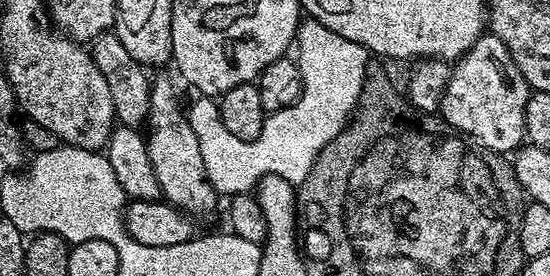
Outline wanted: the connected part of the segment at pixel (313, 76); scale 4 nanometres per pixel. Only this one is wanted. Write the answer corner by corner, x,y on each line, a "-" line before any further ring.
310,18
300,23
294,43
299,44
297,63
303,70
303,93
299,101
270,113
261,126
261,134
252,140
233,138
219,117
219,105
211,98
195,98
186,109
187,121
201,146
201,159
205,161
205,174
211,176
216,193
247,194
265,176
280,176
297,186
309,174
317,154
350,120
355,103
367,76
369,53
357,42
341,38
329,26

